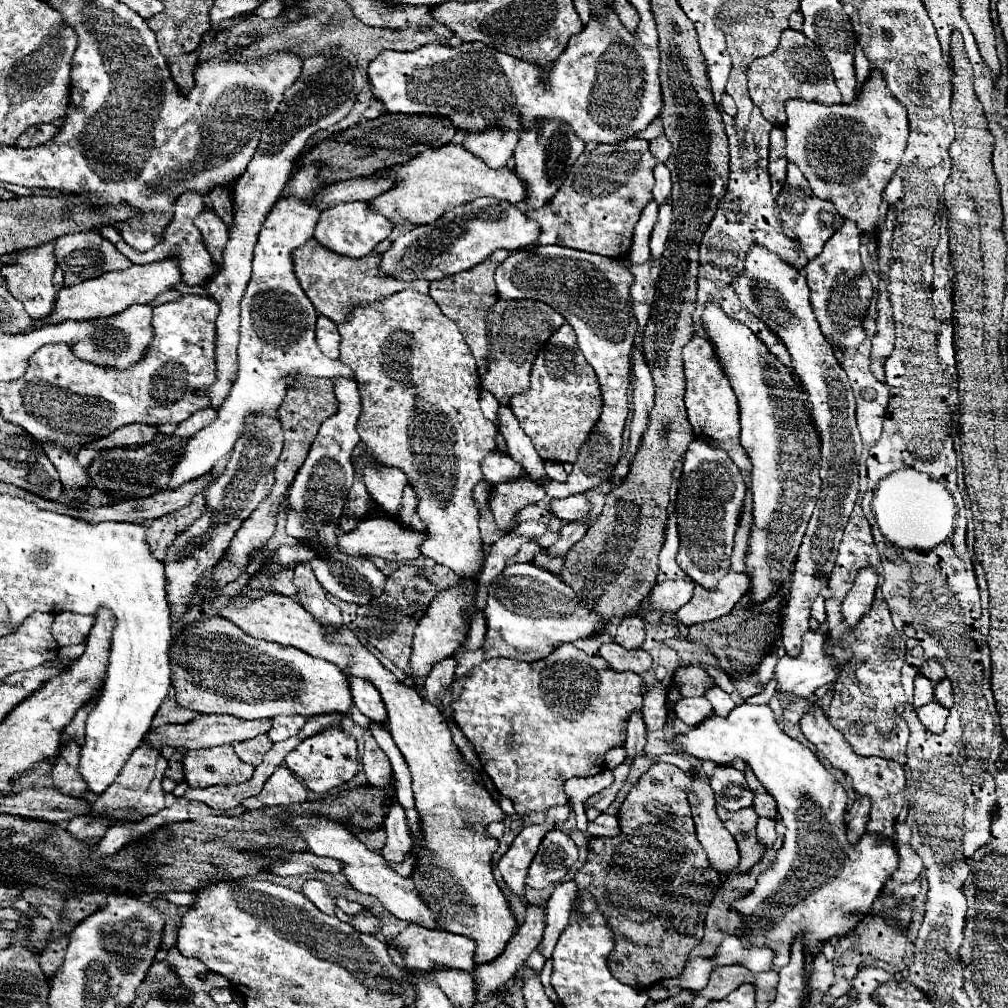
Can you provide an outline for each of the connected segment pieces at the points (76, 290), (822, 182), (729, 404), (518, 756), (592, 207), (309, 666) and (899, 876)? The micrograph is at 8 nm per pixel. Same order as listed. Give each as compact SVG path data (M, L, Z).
M165 259L151 265L131 265L125 271L103 273L101 277L83 281L73 287L61 287L55 297L55 313L43 321L43 325L57 325L63 321L91 321L105 319L125 311L133 303L149 303L155 295L169 291L175 283L181 283L181 271L177 269L177 261Z
M873 69L869 79L859 87L855 101L839 103L839 105L821 105L791 99L785 105L787 123L783 127L787 137L787 159L791 159L809 181L813 195L827 199L835 205L843 219L855 221L861 233L873 235L879 227L881 219L881 195L887 183L891 181L893 171L899 167L903 151L907 147L909 125L907 125L907 109L895 101L893 93L889 91L883 71Z
M693 337L683 349L683 363L685 363L685 379L687 379L685 407L687 407L687 415L689 415L689 423L695 433L695 439L701 439L701 441L707 441L709 445L725 449L739 469L751 471L751 461L745 449L739 445L737 397L731 385L727 383L723 367L719 365L719 359L715 357L713 345L705 337Z
M565 643L565 645L557 647L547 659L541 659L541 661L535 661L535 663L525 663L525 661L515 661L515 659L483 661L483 651L481 649L477 649L473 653L463 651L459 655L459 663L457 663L455 675L461 677L463 691L461 691L459 699L455 703L451 703L453 719L459 725L459 729L465 733L465 737L473 743L473 747L475 747L475 751L479 755L479 761L483 765L483 771L491 777L495 789L501 795L505 795L507 799L513 801L517 815L529 815L529 813L535 813L535 811L545 811L545 809L549 809L553 805L563 805L563 803L569 801L569 797L565 795L565 789L563 789L565 781L569 781L571 777L593 777L593 775L605 771L607 769L605 753L609 749L619 747L619 745L625 743L625 739L627 739L625 721L631 717L631 713L641 711L641 707L643 707L643 687L645 687L645 681L637 673L619 673L619 671L611 669L607 665L607 661L603 661L603 657L599 657L599 655L595 655L595 657L585 655L583 651L573 647L571 643Z
M629 137L629 141L615 145L587 145L555 197L541 209L527 211L527 217L539 221L543 229L537 245L563 245L611 259L627 259L633 229L643 207L653 199L653 167L657 163L649 153L649 143L641 137Z
M209 617L207 621L191 623L181 635L173 639L171 647L171 675L181 707L199 713L225 713L239 719L263 719L277 715L327 715L327 713L349 713L353 695L345 673L329 661L315 659L299 649L269 643L243 633L237 625L223 617Z
M899 845L897 853L899 853L899 869L893 873L893 879L899 883L915 881L923 869L921 857L913 851L911 845Z

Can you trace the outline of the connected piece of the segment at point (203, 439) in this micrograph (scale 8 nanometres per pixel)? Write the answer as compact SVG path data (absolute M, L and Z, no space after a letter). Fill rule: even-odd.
M309 163L293 171L287 181L285 195L271 207L267 213L255 253L253 253L253 275L247 285L247 291L241 301L241 341L239 341L239 373L237 381L219 409L217 421L197 431L181 461L175 465L171 473L171 481L167 489L175 489L191 479L197 479L211 471L211 467L233 451L235 441L243 429L243 421L249 413L265 413L269 417L277 417L279 405L285 397L285 391L299 381L301 377L355 377L353 371L341 361L333 361L325 357L315 341L315 321L317 313L313 303L307 299L305 291L299 287L299 281L293 273L291 251L303 245L313 237L315 225L321 215L321 207L315 201L315 195L323 191L329 183L319 177L319 167L323 163ZM259 245L265 245L259 253ZM287 313L287 317L285 317ZM295 313L295 321L291 321Z

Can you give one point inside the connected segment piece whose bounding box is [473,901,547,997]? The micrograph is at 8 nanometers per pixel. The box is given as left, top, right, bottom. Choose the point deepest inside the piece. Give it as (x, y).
(492, 976)

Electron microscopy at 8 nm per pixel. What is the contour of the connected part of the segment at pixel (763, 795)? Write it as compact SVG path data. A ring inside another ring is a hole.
M745 767L745 779L749 789L753 791L753 809L757 811L757 815L769 817L769 819L777 819L777 805L775 799L767 793L767 789L763 789L763 785L759 783L759 779L751 773L751 767Z

